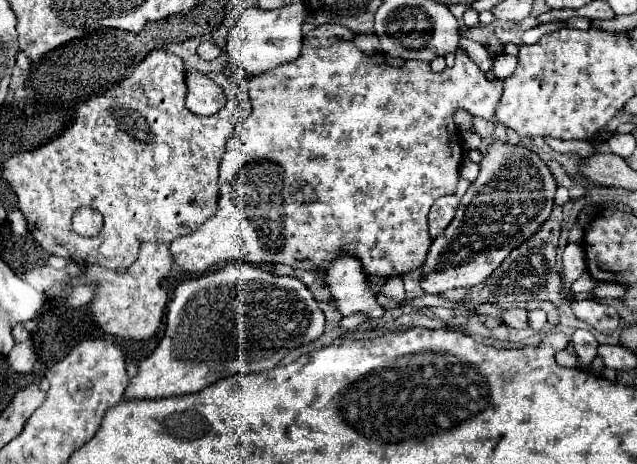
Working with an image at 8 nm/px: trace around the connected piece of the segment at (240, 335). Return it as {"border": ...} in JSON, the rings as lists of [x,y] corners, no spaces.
{"border":[[[226,263],[218,271],[180,283],[168,303],[166,333],[150,357],[138,365],[136,377],[124,391],[124,399],[164,399],[198,393],[204,387],[234,373],[258,373],[274,369],[282,357],[300,345],[316,341],[324,333],[324,313],[310,289],[296,277],[276,277],[254,265]]]}

